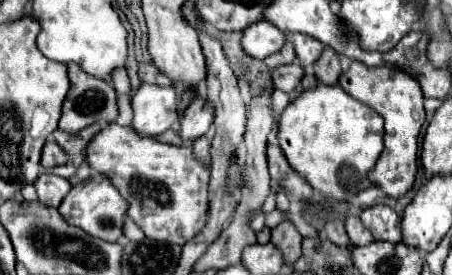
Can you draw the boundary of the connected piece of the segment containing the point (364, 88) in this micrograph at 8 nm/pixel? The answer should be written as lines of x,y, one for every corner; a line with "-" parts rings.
353,61
349,69
339,77
339,85
351,93
355,99
363,101
371,109
375,109
385,119
385,147
369,171
371,185
383,189
387,197
401,197
405,195
419,171
417,165
417,141
419,131
425,123
425,109
423,109
423,93
419,83
415,83
407,73
397,71
395,67
365,67
359,61

